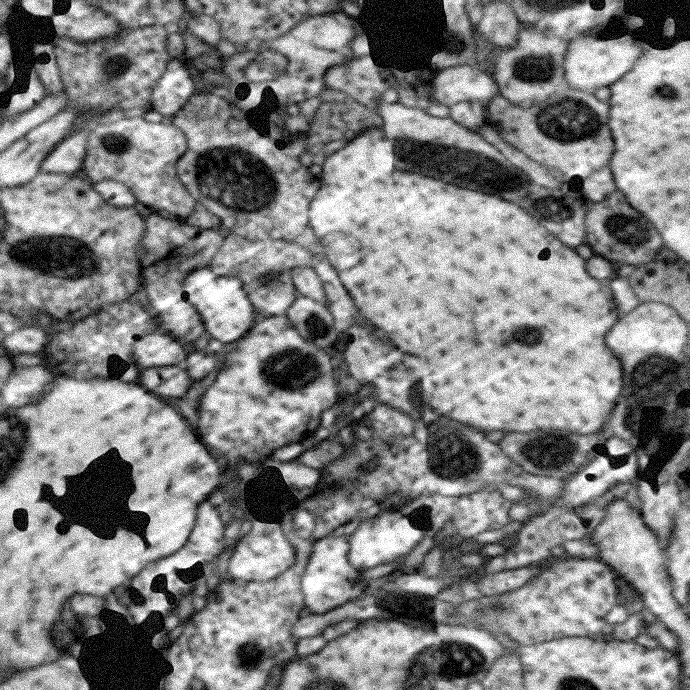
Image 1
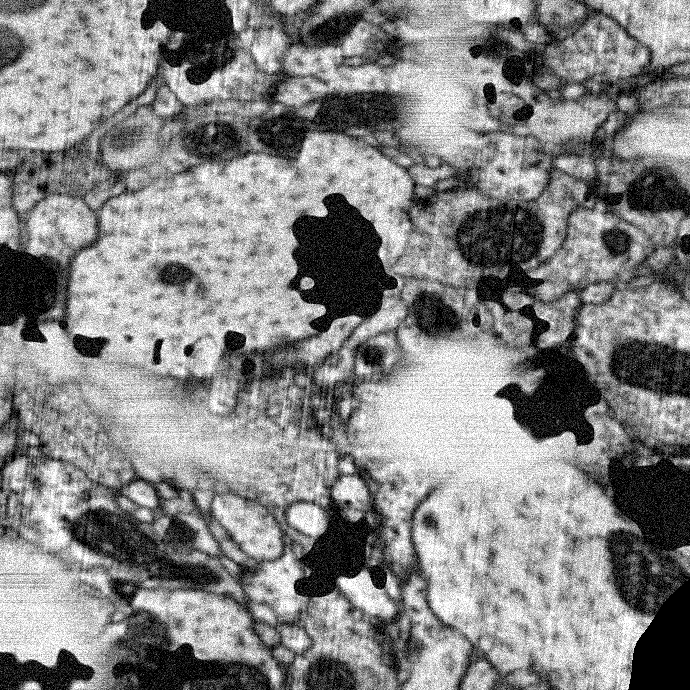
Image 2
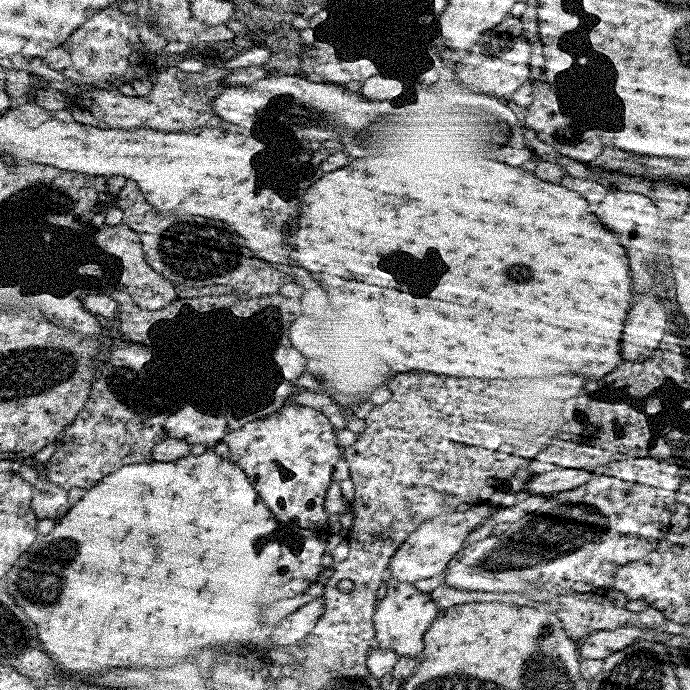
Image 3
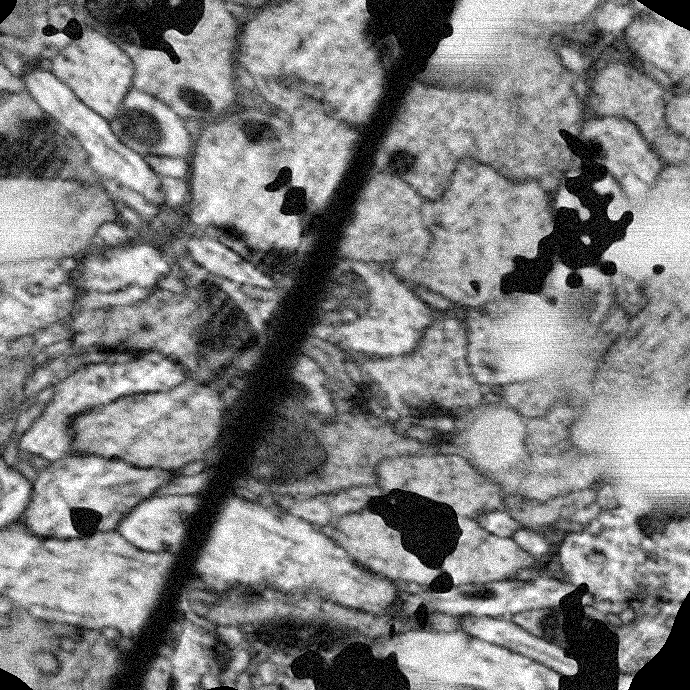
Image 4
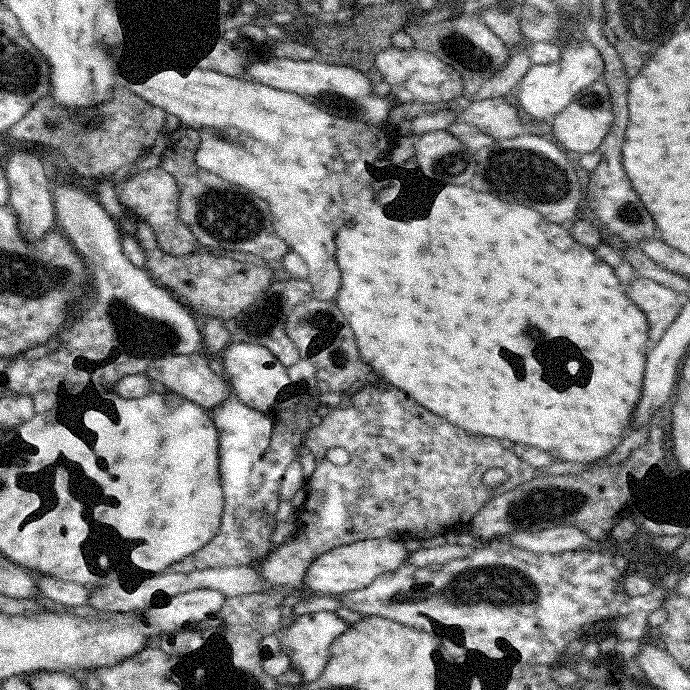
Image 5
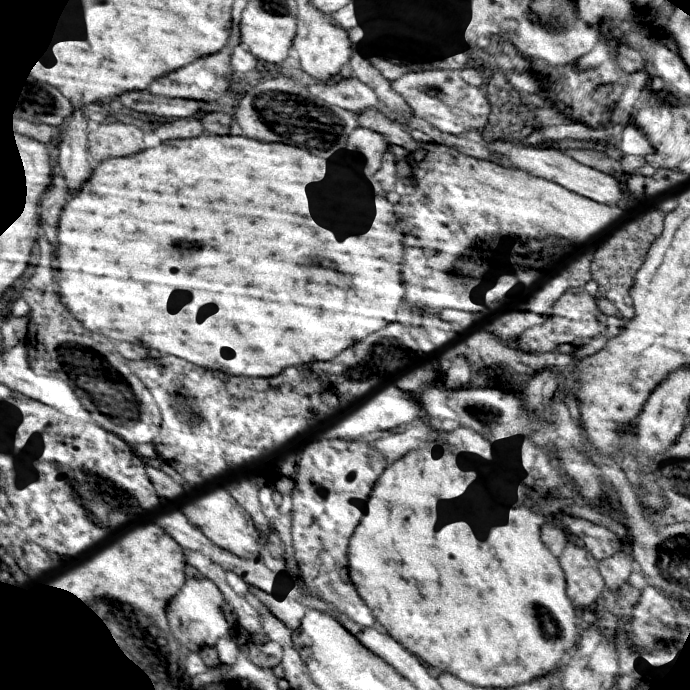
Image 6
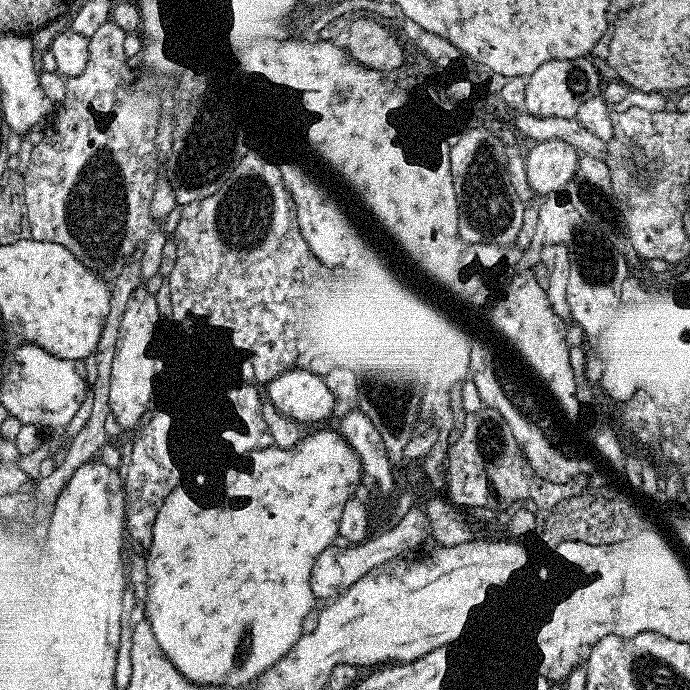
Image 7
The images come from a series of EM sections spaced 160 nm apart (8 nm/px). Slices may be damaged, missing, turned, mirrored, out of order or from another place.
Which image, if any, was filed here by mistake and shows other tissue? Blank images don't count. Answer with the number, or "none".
4

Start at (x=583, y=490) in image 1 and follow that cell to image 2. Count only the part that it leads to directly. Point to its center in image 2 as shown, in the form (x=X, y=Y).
(x=51, y=352)

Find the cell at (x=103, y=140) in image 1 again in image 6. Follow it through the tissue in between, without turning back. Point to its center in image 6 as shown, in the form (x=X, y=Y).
(x=574, y=314)

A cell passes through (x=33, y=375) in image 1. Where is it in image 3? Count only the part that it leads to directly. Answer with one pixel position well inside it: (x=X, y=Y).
(x=48, y=501)

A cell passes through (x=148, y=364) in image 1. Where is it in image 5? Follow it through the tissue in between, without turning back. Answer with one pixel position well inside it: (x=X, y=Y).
(x=189, y=375)

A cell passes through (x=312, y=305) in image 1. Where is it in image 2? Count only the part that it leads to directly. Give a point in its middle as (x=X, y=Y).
(x=378, y=355)

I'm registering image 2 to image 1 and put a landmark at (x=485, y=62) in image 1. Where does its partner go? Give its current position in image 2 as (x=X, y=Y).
(x=311, y=24)

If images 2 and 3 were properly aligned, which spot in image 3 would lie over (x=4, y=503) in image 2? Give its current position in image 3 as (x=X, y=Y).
(x=673, y=502)

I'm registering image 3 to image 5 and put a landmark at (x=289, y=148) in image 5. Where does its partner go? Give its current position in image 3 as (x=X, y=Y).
(x=233, y=173)

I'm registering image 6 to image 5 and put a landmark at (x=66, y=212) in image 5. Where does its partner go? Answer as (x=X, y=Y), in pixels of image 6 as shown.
(x=641, y=373)

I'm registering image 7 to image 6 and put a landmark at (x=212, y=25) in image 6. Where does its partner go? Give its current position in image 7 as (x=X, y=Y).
(x=524, y=53)

